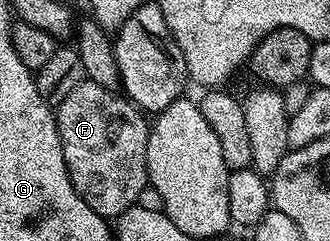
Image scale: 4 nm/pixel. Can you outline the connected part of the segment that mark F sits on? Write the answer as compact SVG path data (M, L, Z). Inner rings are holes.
M85 81L57 104L55 124L59 126L59 140L65 165L77 193L98 215L118 217L138 204L141 189L149 185L147 178L147 133L149 119L130 99L99 84Z

